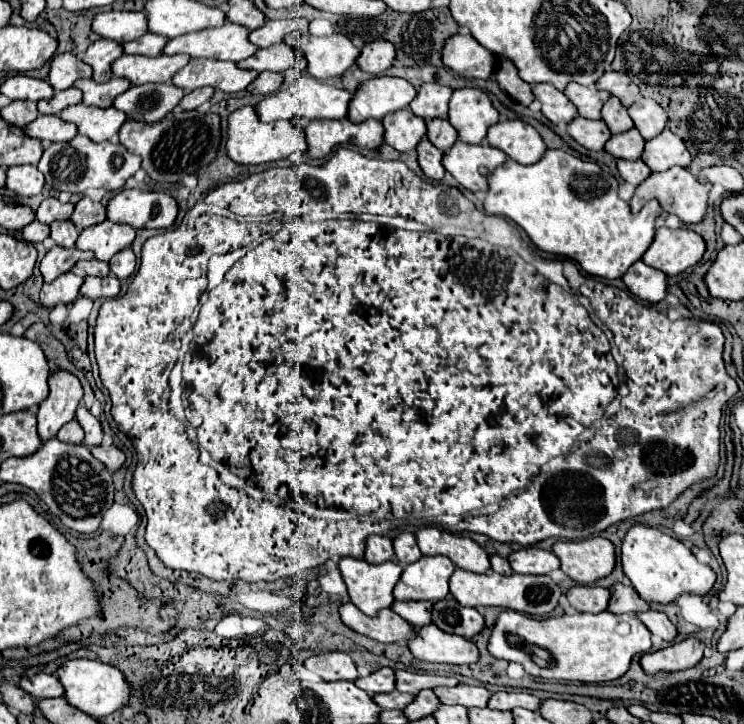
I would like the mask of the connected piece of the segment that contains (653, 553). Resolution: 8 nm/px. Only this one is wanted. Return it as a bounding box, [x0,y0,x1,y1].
[621,526,715,604]

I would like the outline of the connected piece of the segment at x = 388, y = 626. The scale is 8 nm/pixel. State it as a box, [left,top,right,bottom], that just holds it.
[339,602,415,644]

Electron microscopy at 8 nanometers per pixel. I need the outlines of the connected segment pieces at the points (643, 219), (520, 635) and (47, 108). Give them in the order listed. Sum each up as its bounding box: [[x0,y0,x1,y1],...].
[[485,150,661,280],[489,610,651,682],[39,88,81,114]]

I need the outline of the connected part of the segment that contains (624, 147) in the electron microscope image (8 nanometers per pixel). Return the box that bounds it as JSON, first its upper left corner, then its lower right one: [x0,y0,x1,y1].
[605,128,645,160]

